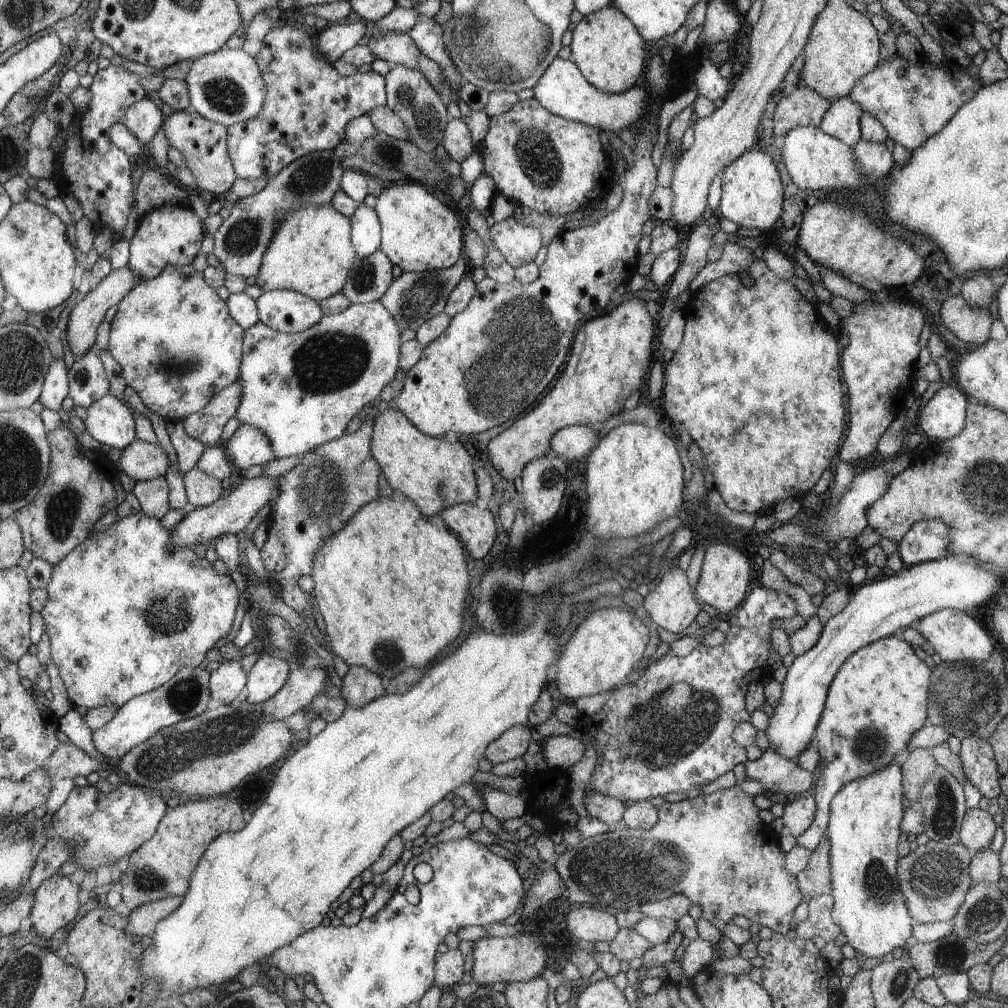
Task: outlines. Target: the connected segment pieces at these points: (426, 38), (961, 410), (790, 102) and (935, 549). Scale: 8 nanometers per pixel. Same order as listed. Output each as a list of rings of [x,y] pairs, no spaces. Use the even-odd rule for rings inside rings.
[[[424,16],[407,33],[418,50],[438,64],[440,73],[447,81],[450,91],[454,93],[460,91],[464,84],[463,77],[458,68],[454,66],[450,53],[444,48],[442,25],[436,24],[432,17]]]
[[[954,384],[943,386],[921,410],[916,409],[920,430],[933,443],[958,436],[967,418],[968,398]]]
[[[800,83],[792,94],[786,94],[778,102],[774,112],[774,135],[785,136],[797,127],[819,127],[831,107],[832,101]]]
[[[925,519],[917,523],[897,544],[898,554],[906,567],[942,559],[948,555],[948,534],[948,526],[943,521]]]

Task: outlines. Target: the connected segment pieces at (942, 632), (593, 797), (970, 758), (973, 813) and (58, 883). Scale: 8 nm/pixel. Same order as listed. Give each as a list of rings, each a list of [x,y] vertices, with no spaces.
[[[942,609],[928,616],[924,616],[918,621],[918,632],[930,642],[930,646],[940,655],[943,661],[964,662],[964,660],[973,660],[974,662],[986,662],[992,652],[999,648],[982,626],[972,616],[966,612],[956,609]]]
[[[586,792],[584,806],[588,816],[604,822],[610,828],[614,828],[622,820],[624,812],[627,810],[618,798],[604,796],[600,792]]]
[[[963,736],[959,755],[966,779],[978,788],[981,796],[998,798],[1000,773],[990,742],[976,736]]]
[[[979,808],[966,809],[966,816],[961,824],[960,840],[973,853],[989,848],[998,826],[992,815]]]
[[[56,873],[44,880],[33,894],[33,910],[27,919],[34,934],[48,941],[56,930],[68,926],[80,908],[78,892],[80,888],[70,882],[68,875]]]

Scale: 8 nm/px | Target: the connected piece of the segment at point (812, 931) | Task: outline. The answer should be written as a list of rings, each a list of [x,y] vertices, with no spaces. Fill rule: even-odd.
[[[816,895],[808,902],[808,918],[796,927],[798,937],[811,939],[822,936],[824,940],[835,940],[841,932],[832,918],[834,898],[832,895]]]

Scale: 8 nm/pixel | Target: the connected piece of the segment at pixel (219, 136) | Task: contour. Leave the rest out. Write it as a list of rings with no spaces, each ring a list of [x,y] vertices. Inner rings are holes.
[[[192,110],[173,111],[163,124],[169,144],[178,149],[186,161],[187,170],[194,176],[197,190],[205,190],[216,198],[229,197],[232,184],[237,180],[227,150],[227,127],[205,120]]]

